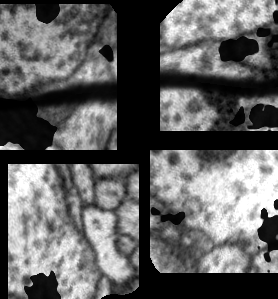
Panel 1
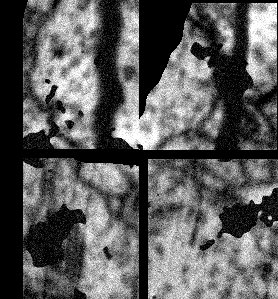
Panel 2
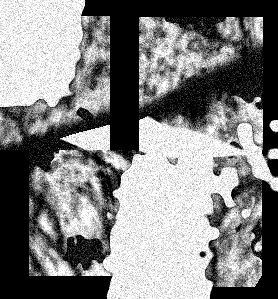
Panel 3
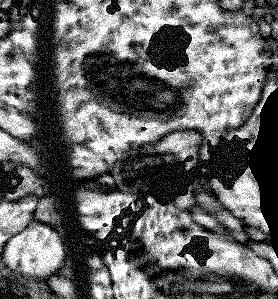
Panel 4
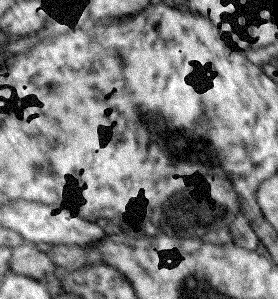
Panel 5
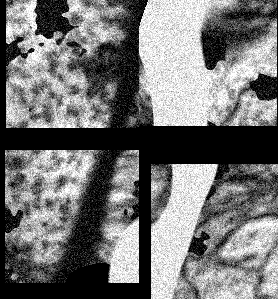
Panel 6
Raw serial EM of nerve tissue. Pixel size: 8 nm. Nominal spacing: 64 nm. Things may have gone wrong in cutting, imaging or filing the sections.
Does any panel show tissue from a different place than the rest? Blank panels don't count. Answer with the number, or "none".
none

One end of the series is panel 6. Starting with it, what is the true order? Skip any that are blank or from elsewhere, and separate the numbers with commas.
6, 5, 4, 3, 2, 1

